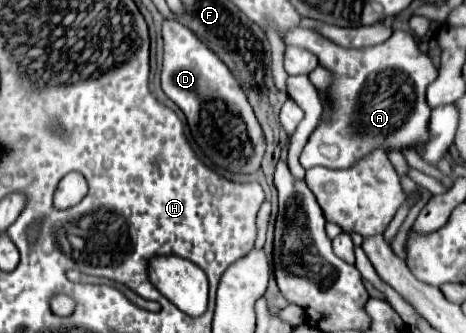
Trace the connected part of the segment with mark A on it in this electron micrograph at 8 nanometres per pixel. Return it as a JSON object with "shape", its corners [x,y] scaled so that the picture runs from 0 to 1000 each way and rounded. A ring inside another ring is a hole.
{"shape":[[[633,84],[616,102],[616,132],[667,150],[685,174],[685,192],[710,210],[719,234],[702,270],[715,312],[710,360],[702,378],[676,384],[642,468],[655,511],[672,498],[745,505],[800,444],[861,450],[891,438],[899,414],[916,414],[916,354],[925,330],[912,306],[912,270],[938,240],[942,216],[925,174],[899,150],[882,96],[848,90],[843,108],[813,138],[753,150],[715,132],[680,90]]]}

